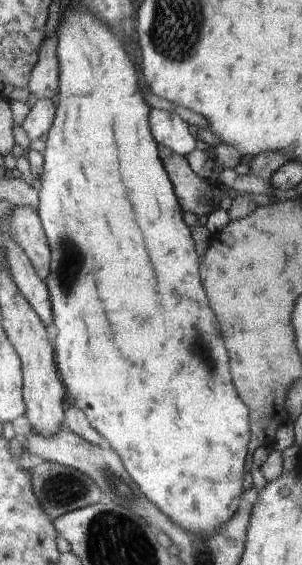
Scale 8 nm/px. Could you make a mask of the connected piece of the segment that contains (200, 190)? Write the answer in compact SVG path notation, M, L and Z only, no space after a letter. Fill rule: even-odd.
M158 144L160 160L164 164L164 170L174 186L176 198L180 206L188 212L194 212L198 217L212 210L212 191L215 183L200 178L188 164L185 156L179 155L172 149Z

